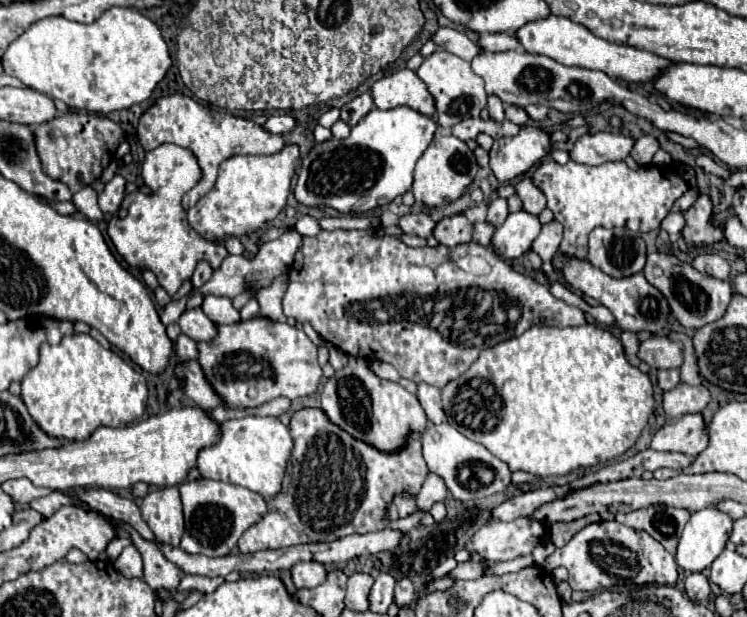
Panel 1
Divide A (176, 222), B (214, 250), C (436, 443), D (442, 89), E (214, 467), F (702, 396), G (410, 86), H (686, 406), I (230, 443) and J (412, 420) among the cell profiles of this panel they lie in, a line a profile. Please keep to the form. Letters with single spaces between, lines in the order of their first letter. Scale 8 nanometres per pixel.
A B
C
D
E I
F H
G
J

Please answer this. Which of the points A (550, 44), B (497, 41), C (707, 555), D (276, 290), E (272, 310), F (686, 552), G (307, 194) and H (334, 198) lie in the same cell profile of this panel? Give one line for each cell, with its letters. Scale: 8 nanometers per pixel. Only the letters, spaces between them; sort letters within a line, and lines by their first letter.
A
B
C F
D E
G H

